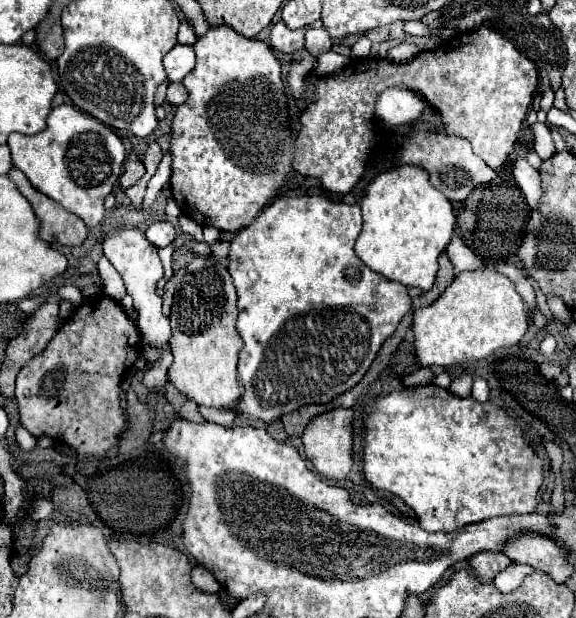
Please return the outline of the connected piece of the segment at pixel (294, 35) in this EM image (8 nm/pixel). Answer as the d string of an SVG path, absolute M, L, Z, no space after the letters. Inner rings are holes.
M321 19L303 29L289 29L283 21L279 21L271 29L271 45L273 45L273 49L279 49L283 53L295 53L295 51L303 49L303 31L320 27L322 27Z

